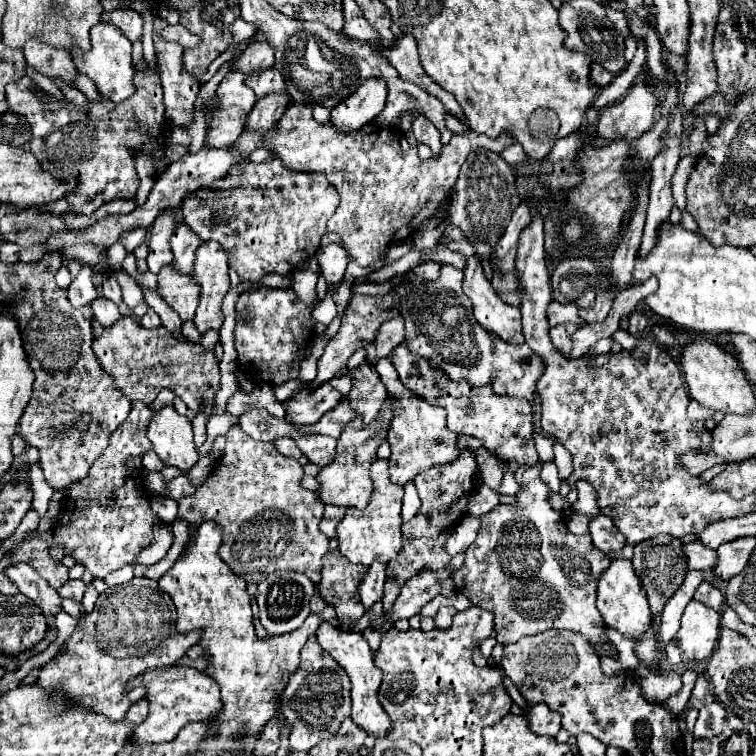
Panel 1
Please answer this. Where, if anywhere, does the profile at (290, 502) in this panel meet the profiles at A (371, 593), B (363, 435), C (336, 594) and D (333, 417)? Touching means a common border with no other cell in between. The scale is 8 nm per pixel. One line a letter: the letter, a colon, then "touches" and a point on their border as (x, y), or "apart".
A: apart
B: touches (320, 499)
C: touches (321, 568)
D: apart

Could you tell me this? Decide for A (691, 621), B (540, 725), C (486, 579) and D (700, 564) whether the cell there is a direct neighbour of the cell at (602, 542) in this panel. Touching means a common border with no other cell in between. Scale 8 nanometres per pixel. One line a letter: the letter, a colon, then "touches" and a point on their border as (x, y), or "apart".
A: apart
B: apart
C: touches (595, 546)
D: apart

